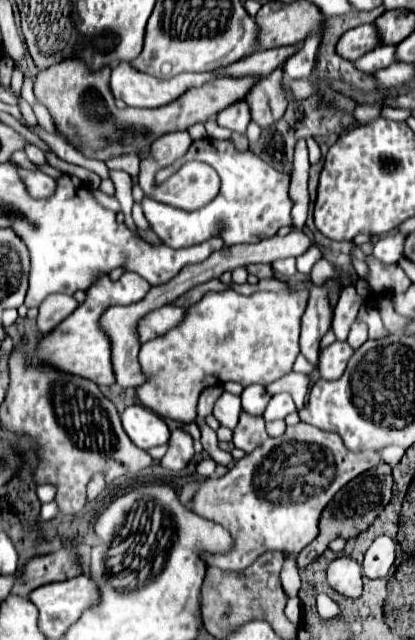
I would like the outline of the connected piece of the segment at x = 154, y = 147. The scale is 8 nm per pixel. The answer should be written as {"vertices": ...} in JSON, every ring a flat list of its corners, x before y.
{"vertices":[[180,131,180,134,180,141,178,141,178,132,160,136,154,144,151,144,148,158,140,162,140,188,144,190,148,198,152,198,156,190,156,184,154,184,156,172,170,166,178,158,184,156,190,148,193,140,188,131]]}

